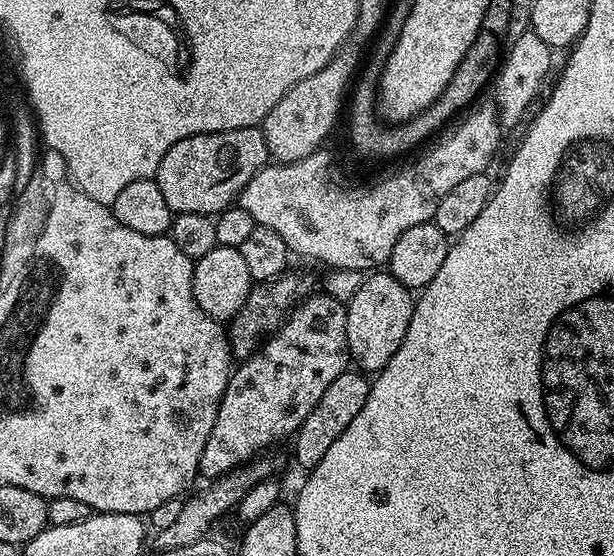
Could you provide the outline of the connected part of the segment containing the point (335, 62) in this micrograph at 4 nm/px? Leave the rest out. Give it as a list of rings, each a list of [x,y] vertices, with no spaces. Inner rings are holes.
[[[338,52],[336,57],[329,60],[329,65],[315,71],[315,75],[307,75],[307,79],[295,83],[295,87],[291,87],[287,95],[275,103],[275,107],[271,107],[263,122],[263,132],[270,158],[274,162],[292,163],[318,152],[324,146],[321,144],[324,143],[325,136],[332,131],[337,116],[340,113],[342,116],[358,68],[356,55],[345,52]]]

